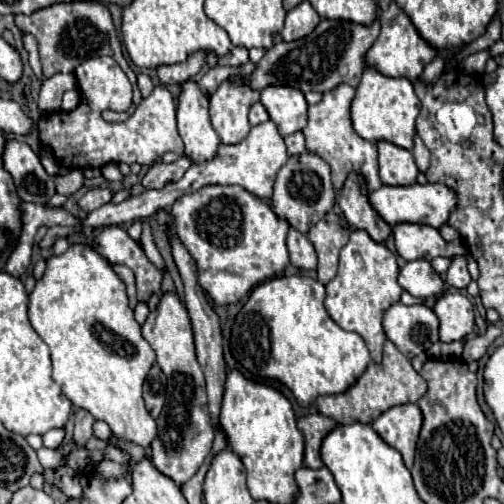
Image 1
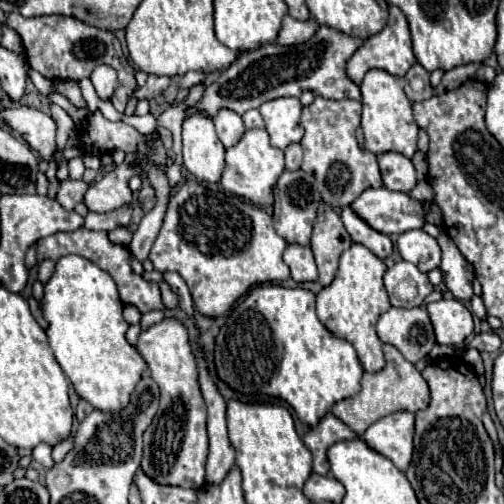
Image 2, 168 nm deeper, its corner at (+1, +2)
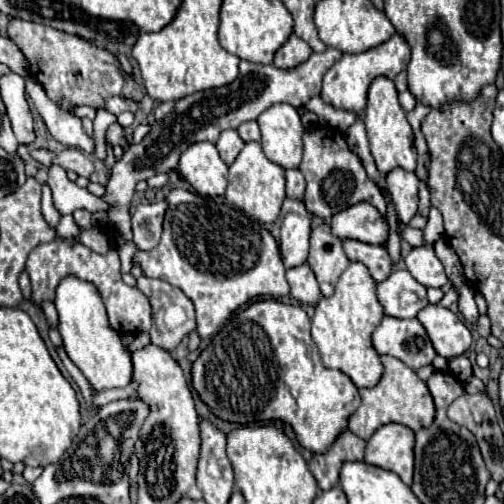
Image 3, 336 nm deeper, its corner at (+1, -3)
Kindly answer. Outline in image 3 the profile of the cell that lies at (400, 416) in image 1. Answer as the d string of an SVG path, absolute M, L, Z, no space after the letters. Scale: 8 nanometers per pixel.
M385 424L369 440L365 462L395 472L407 486L413 480L415 434L403 424Z

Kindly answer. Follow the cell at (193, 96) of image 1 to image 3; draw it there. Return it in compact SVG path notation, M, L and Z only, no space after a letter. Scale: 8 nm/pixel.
M195 142L179 158L179 174L201 194L201 196L221 196L227 188L227 164L217 154L213 142Z

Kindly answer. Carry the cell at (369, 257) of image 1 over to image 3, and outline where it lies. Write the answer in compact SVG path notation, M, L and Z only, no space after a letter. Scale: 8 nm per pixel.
M351 262L349 268L341 274L335 286L335 294L329 298L321 298L311 318L311 336L319 346L323 364L327 368L345 372L357 388L375 386L383 374L383 364L371 344L371 334L385 316L375 288L377 282L369 274L367 266L363 262Z

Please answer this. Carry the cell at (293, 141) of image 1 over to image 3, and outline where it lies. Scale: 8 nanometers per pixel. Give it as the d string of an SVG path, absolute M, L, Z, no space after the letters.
M287 168L285 170L285 178L287 178L287 194L291 198L303 198L303 190L305 190L305 178L297 168Z

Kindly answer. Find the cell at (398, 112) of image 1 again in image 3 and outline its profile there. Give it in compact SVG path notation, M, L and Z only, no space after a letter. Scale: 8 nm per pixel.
M379 76L371 82L365 114L367 114L367 118L365 118L367 138L369 138L369 146L371 146L371 154L375 158L377 170L381 174L387 174L391 168L401 166L401 168L413 172L417 166L417 150L413 144L413 130L411 130L411 124L407 122L407 116L399 104L397 88L395 88L393 80Z

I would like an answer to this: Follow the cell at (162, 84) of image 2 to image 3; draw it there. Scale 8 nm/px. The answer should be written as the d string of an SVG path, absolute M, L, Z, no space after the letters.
M113 96L105 102L105 110L111 114L121 114L121 112L137 112L139 104L133 102L131 98L121 98L121 96Z

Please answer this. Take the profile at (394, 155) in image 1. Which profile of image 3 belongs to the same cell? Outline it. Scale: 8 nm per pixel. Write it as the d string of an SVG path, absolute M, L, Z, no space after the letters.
M393 168L385 176L385 180L387 180L391 200L397 208L397 216L403 224L407 224L417 214L419 180L413 172L407 172L407 170L401 170L401 168Z

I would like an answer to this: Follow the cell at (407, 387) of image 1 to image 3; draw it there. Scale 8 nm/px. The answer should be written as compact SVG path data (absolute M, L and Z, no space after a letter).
M381 356L381 362L385 366L385 372L383 372L379 384L373 388L359 390L361 406L349 416L347 428L353 434L357 434L359 438L369 440L377 428L381 428L383 424L389 424L389 422L405 424L413 432L417 432L419 428L431 426L433 416L435 416L435 406L433 406L433 398L429 394L427 384L423 380L419 380L419 376L409 366L405 366L399 358Z

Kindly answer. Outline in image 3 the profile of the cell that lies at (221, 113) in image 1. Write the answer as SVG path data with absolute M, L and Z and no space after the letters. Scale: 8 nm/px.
M231 128L229 130L223 130L221 136L219 136L219 140L217 140L217 150L219 150L221 158L227 164L231 164L237 158L237 154L241 152L243 146L245 146L245 142L237 134L237 130L231 130Z

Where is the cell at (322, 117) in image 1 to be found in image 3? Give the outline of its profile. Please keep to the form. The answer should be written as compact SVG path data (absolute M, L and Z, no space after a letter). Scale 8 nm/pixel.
M313 128L303 132L303 162L299 170L303 172L307 180L305 188L305 206L311 214L329 220L333 214L361 202L361 200L371 200L373 206L379 208L381 214L385 214L385 200L379 192L379 186L367 176L363 162L351 148L347 146L347 140L339 132L331 132L329 128Z

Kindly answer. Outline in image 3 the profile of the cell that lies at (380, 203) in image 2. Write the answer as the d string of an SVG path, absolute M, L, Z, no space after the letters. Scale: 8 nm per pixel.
M359 202L337 212L331 220L331 230L341 240L355 238L367 244L385 244L391 232L389 222L371 202Z

